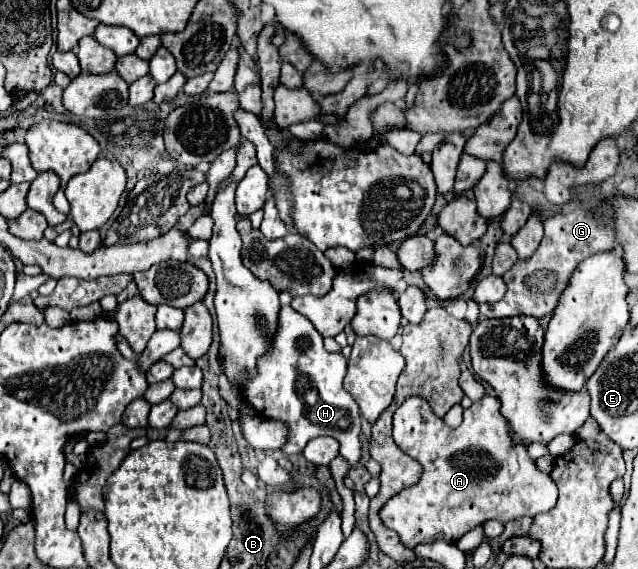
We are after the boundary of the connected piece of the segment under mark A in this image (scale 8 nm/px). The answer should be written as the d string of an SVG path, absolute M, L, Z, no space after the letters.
M489 394L463 410L463 422L457 428L449 428L441 418L437 418L431 406L421 402L419 396L409 396L393 416L393 438L405 454L415 456L415 460L423 466L421 480L415 486L391 496L379 510L383 526L395 530L407 548L435 540L455 544L465 532L473 530L485 520L507 522L521 516L535 518L541 512L549 512L557 504L557 486L553 478L535 466L535 460L527 454L525 446L519 444L517 450L509 436L509 424L499 412L497 398Z

